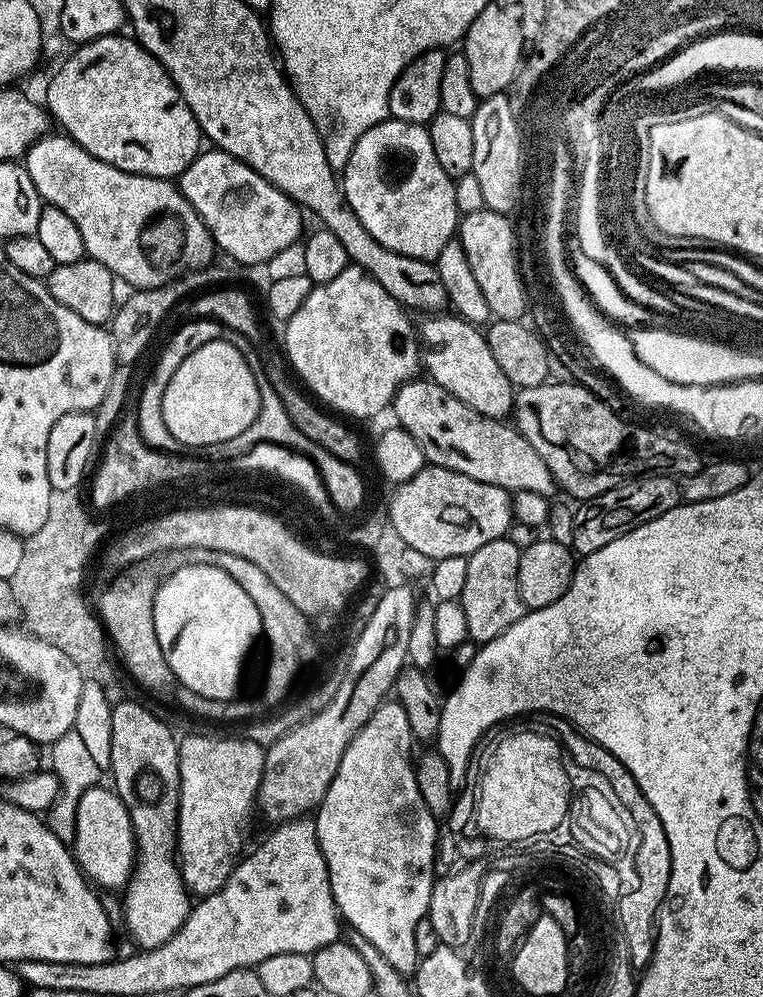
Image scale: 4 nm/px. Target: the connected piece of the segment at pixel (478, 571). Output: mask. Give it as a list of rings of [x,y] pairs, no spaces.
[[[508,539],[491,540],[468,557],[470,570],[466,573],[466,586],[460,595],[462,610],[466,610],[466,630],[469,641],[477,645],[498,638],[526,611],[518,590],[518,562],[521,548]]]

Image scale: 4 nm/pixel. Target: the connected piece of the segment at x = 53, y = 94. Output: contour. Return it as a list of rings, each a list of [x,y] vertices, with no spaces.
[[[124,34],[115,36],[103,36],[97,40],[91,40],[89,44],[81,44],[63,61],[64,65],[60,69],[56,68],[52,73],[52,81],[49,86],[47,111],[50,113],[51,119],[61,124],[63,131],[72,137],[72,140],[78,146],[82,146],[94,158],[98,158],[102,162],[106,162],[110,166],[114,166],[123,172],[133,172],[139,176],[163,176],[165,178],[179,178],[186,170],[186,166],[190,166],[190,162],[194,162],[194,158],[200,155],[202,151],[202,133],[198,122],[191,113],[190,107],[183,100],[182,94],[178,90],[178,86],[168,76],[167,71],[143,48],[135,39],[124,37]]]

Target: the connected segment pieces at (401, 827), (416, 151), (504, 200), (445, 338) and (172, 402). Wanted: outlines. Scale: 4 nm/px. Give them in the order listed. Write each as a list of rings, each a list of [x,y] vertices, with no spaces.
[[[398,702],[380,704],[378,710],[374,710],[374,714],[370,714],[370,718],[362,726],[362,730],[358,730],[358,734],[352,739],[350,746],[346,746],[346,754],[342,754],[338,774],[334,774],[334,782],[330,782],[319,808],[315,809],[314,812],[320,850],[328,860],[330,886],[334,894],[336,910],[340,913],[343,923],[348,928],[358,930],[358,934],[362,934],[362,938],[366,938],[366,942],[370,942],[370,946],[375,946],[378,954],[382,954],[382,958],[386,958],[386,962],[390,962],[390,966],[394,966],[394,970],[405,974],[415,973],[418,963],[415,952],[415,931],[419,920],[427,917],[432,886],[438,879],[438,871],[436,872],[436,826],[438,826],[438,820],[426,808],[422,794],[419,793],[418,782],[415,781],[412,744],[414,745],[414,737],[410,730],[410,722],[406,722],[406,710],[402,710],[402,706]]]
[[[389,118],[366,130],[366,134],[358,138],[348,165],[342,170],[342,187],[344,197],[350,202],[350,210],[358,214],[358,222],[366,226],[379,244],[398,254],[435,261],[442,246],[457,235],[456,181],[442,170],[442,162],[438,162],[438,154],[434,154],[434,142],[425,125]]]
[[[504,94],[483,97],[478,110],[470,117],[474,134],[474,162],[470,174],[478,178],[478,186],[482,186],[485,208],[505,214],[511,213],[521,203],[520,188],[523,178],[519,162],[521,127],[517,109],[508,98]]]
[[[428,314],[421,320],[424,321],[421,324],[419,321],[418,339],[423,371],[435,384],[442,386],[450,394],[454,394],[454,398],[458,398],[462,402],[466,402],[466,406],[478,410],[478,414],[495,420],[504,420],[512,411],[514,386],[506,378],[506,374],[502,374],[502,370],[498,370],[498,362],[494,362],[494,354],[490,354],[487,335],[477,325],[470,324],[455,314]]]
[[[211,340],[206,346],[198,346],[182,366],[174,370],[174,378],[170,378],[170,386],[166,386],[166,394],[162,394],[162,422],[166,422],[166,430],[173,441],[185,444],[185,449],[211,449],[214,444],[227,444],[238,438],[258,418],[260,409],[260,380],[252,373],[245,353],[228,340]]]

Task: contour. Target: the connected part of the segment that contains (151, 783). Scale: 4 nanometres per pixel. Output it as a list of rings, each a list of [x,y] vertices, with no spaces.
[[[124,700],[113,707],[112,714],[111,783],[130,814],[132,832],[136,835],[136,862],[122,892],[124,924],[136,943],[135,947],[147,950],[174,938],[190,911],[190,893],[180,873],[176,846],[180,749],[177,737],[172,737],[173,729],[150,709],[132,700]]]

